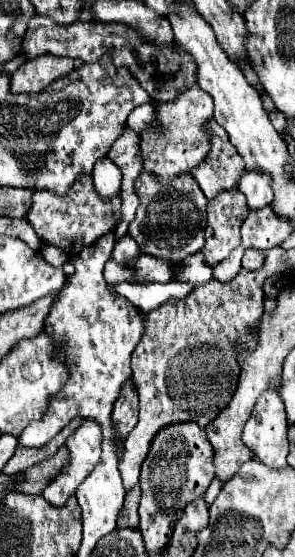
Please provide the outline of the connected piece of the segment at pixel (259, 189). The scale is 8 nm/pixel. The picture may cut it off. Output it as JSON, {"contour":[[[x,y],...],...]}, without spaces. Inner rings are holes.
{"contour":[[[246,171],[238,183],[238,189],[246,195],[250,209],[262,209],[274,199],[274,193],[270,189],[270,177],[258,171]]]}

